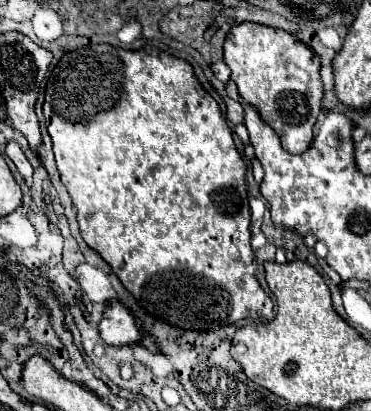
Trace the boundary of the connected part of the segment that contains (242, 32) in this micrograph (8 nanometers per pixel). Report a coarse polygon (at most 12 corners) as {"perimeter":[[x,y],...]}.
{"perimeter":[[238,23],[224,61],[290,153],[322,113],[320,57]]}

